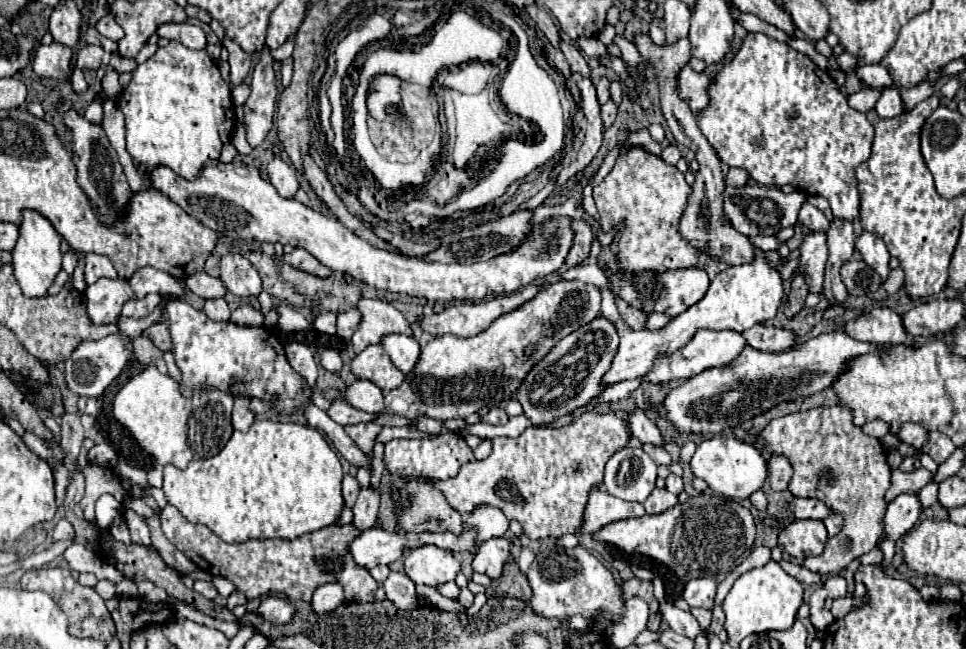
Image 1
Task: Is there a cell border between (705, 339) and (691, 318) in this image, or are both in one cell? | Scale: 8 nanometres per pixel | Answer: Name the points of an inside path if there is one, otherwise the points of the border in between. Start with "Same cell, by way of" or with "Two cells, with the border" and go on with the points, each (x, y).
Two cells, with the border (654, 361), (658, 355), (671, 355), (674, 351), (685, 347), (686, 343), (690, 342), (690, 339), (694, 337), (698, 329), (730, 330), (741, 333)

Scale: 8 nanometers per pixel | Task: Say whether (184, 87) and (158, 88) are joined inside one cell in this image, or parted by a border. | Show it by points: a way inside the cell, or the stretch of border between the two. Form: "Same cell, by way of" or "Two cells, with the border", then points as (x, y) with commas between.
Same cell, by way of (170, 87)

